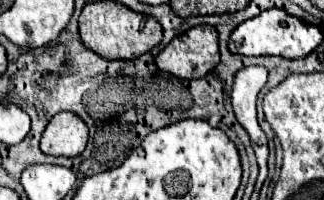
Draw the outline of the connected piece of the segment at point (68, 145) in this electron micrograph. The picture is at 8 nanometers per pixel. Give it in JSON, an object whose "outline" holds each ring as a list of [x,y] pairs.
{"outline":[[[57,113],[43,131],[41,151],[49,155],[77,157],[87,145],[87,125],[75,113]]]}

